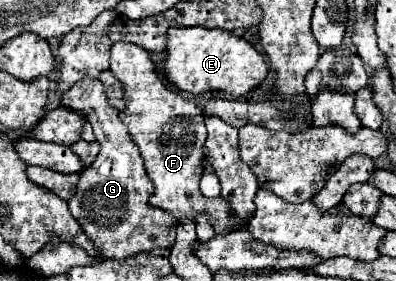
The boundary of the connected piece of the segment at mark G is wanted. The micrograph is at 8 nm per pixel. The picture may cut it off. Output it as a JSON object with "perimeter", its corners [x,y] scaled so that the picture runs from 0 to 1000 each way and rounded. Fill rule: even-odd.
{"perimeter":[[[199,285],[199,299],[164,327],[159,363],[225,427],[255,520],[240,577],[205,619],[194,683],[174,712],[174,747],[220,840],[260,883],[260,918],[316,925],[381,883],[432,883],[442,861],[447,783],[376,726],[386,655],[366,619],[351,527],[331,505],[321,448],[301,427],[301,399],[275,377],[260,299],[250,285]]]}

